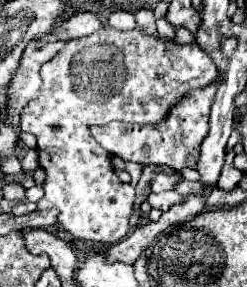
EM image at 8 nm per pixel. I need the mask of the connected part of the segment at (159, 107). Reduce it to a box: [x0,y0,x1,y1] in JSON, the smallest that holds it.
[21,25,217,243]

